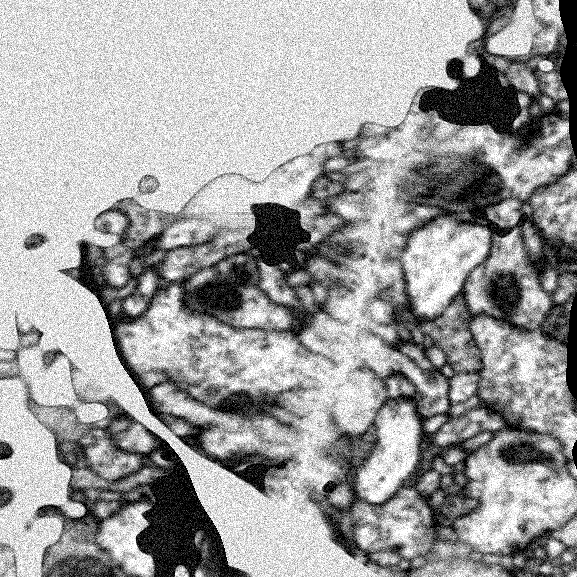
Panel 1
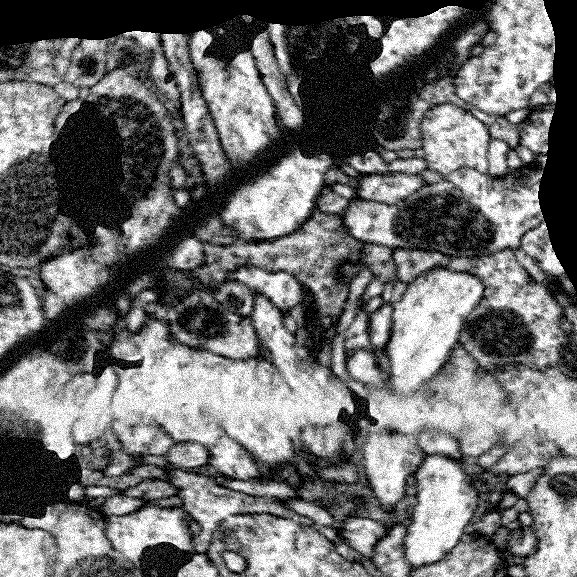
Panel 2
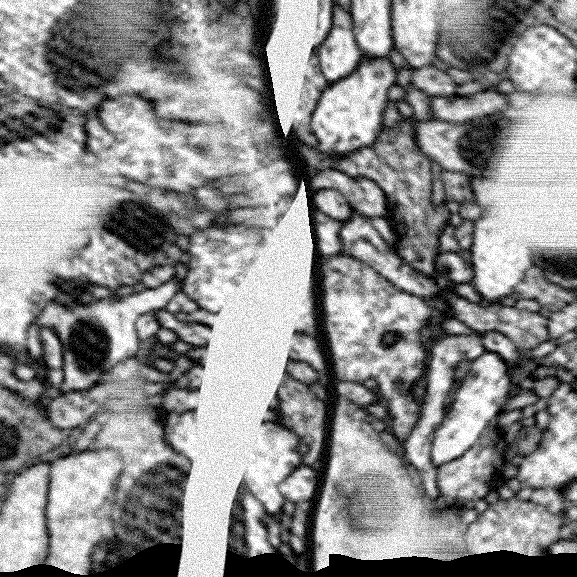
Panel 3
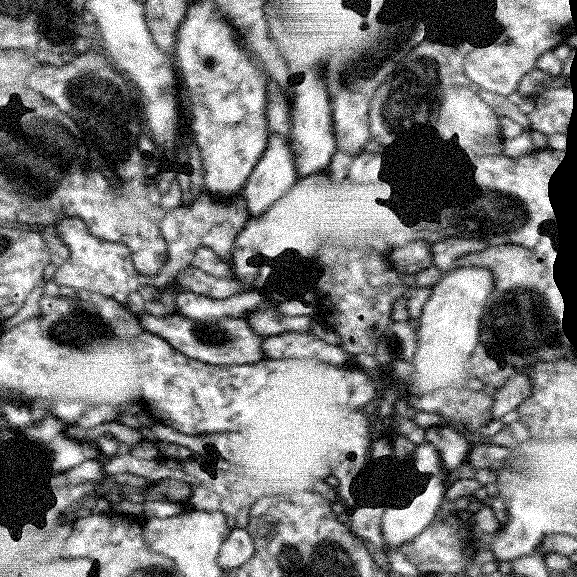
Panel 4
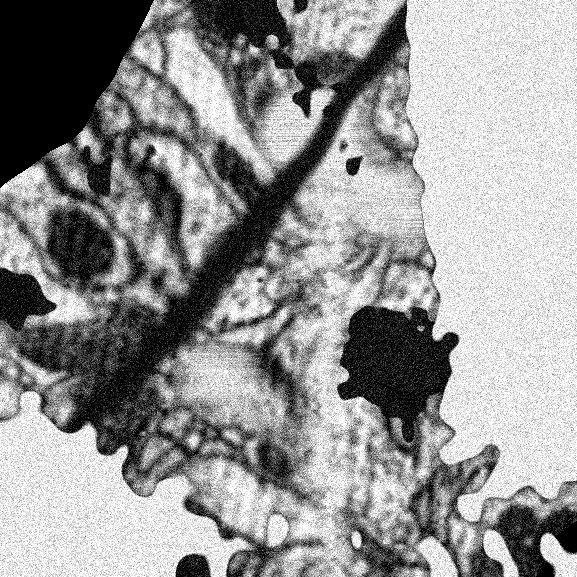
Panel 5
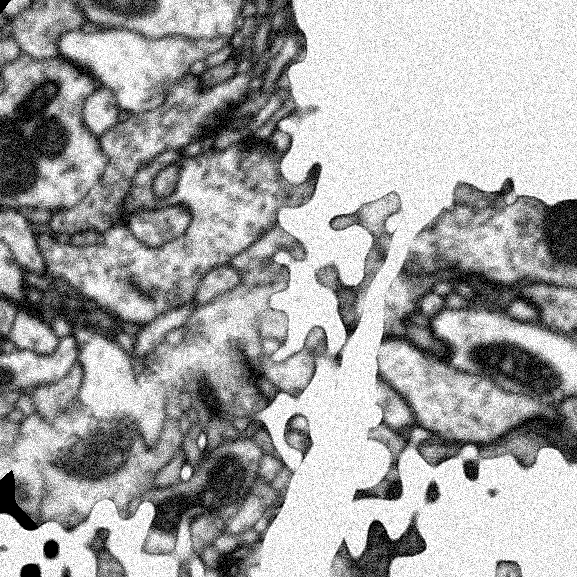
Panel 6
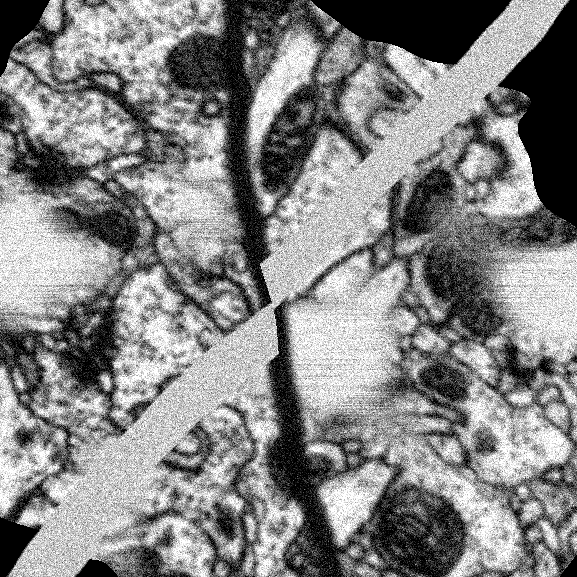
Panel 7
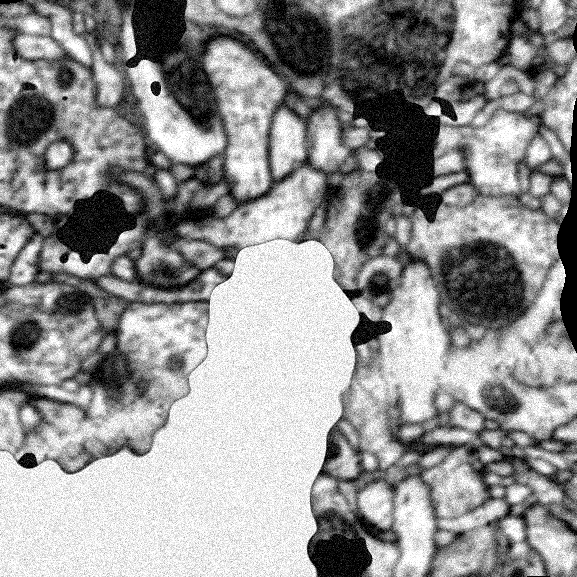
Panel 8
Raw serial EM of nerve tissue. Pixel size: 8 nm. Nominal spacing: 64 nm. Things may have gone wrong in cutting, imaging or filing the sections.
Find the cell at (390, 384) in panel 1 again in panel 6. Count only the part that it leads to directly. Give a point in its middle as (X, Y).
(28, 332)

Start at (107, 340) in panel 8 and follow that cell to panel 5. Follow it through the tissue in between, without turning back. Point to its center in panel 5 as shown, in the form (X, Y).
(426, 259)

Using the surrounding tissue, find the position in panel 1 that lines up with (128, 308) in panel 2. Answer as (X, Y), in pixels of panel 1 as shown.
(135, 283)

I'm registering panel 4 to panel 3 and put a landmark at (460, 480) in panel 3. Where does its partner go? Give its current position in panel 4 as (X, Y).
(425, 554)

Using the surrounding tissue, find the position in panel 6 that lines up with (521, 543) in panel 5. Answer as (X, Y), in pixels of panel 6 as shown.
(28, 140)

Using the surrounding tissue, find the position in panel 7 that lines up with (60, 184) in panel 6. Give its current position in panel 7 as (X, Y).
(188, 550)

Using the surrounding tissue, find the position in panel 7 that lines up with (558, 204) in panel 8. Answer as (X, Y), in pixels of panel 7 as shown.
(537, 531)

